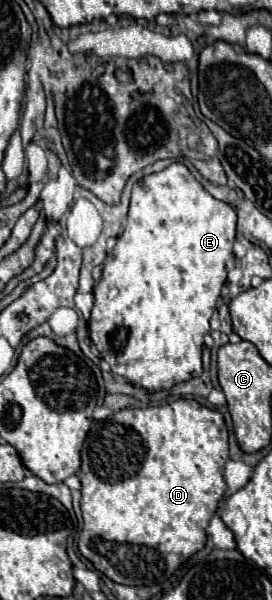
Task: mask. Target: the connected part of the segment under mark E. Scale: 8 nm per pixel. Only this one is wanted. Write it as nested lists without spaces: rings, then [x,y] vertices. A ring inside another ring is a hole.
[[[183,163],[143,177],[133,185],[129,217],[117,245],[103,265],[103,277],[93,289],[95,305],[89,319],[89,337],[113,375],[125,377],[149,393],[171,389],[201,375],[203,337],[227,275],[235,267],[233,241],[237,214],[231,205],[211,197]]]

